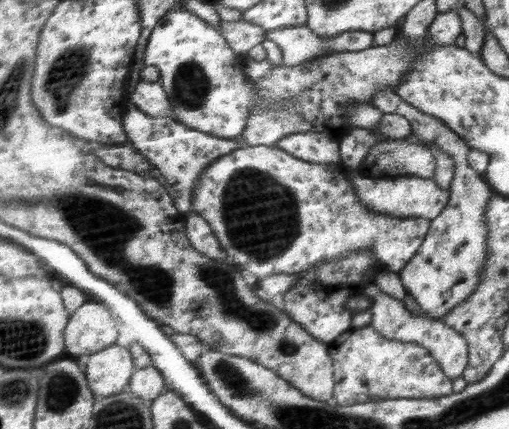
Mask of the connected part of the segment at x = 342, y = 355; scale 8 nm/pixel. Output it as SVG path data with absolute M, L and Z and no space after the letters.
M372 326L353 328L329 342L334 360L335 403L340 406L397 398L438 398L453 393L452 381L420 344L386 340Z

